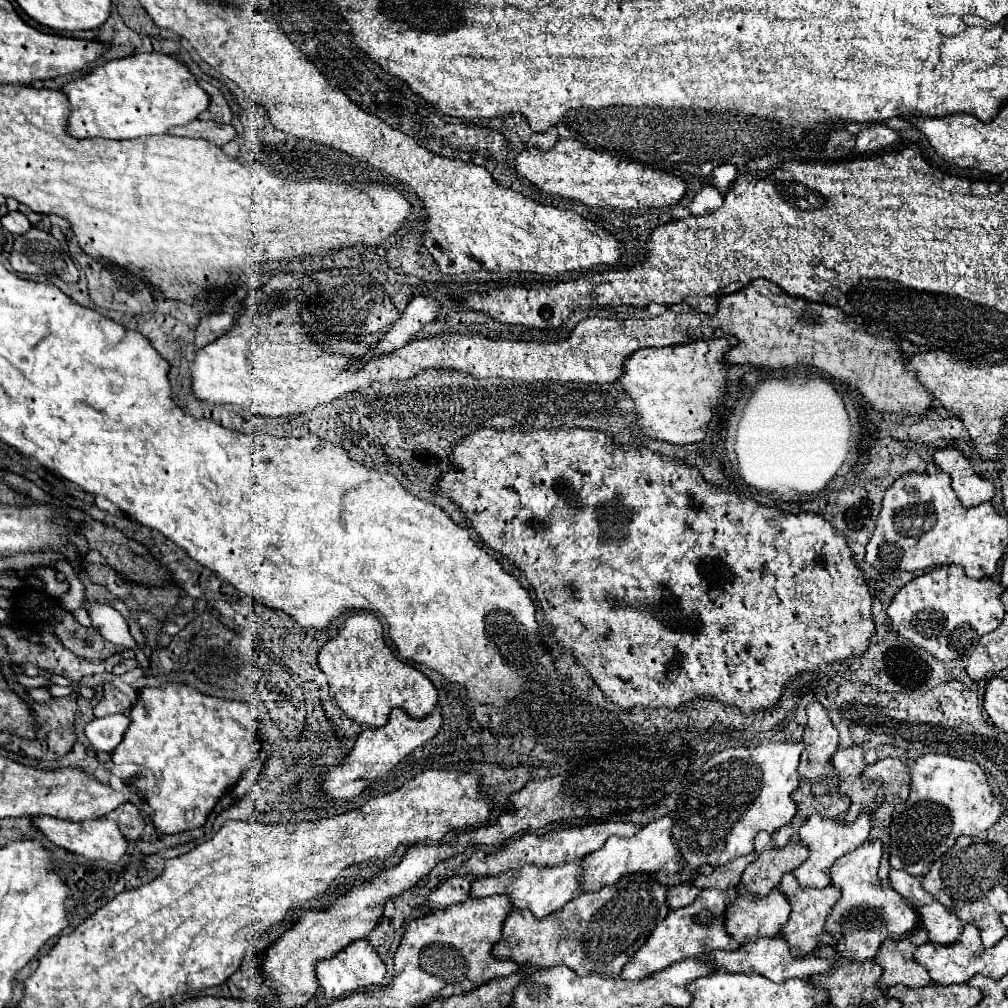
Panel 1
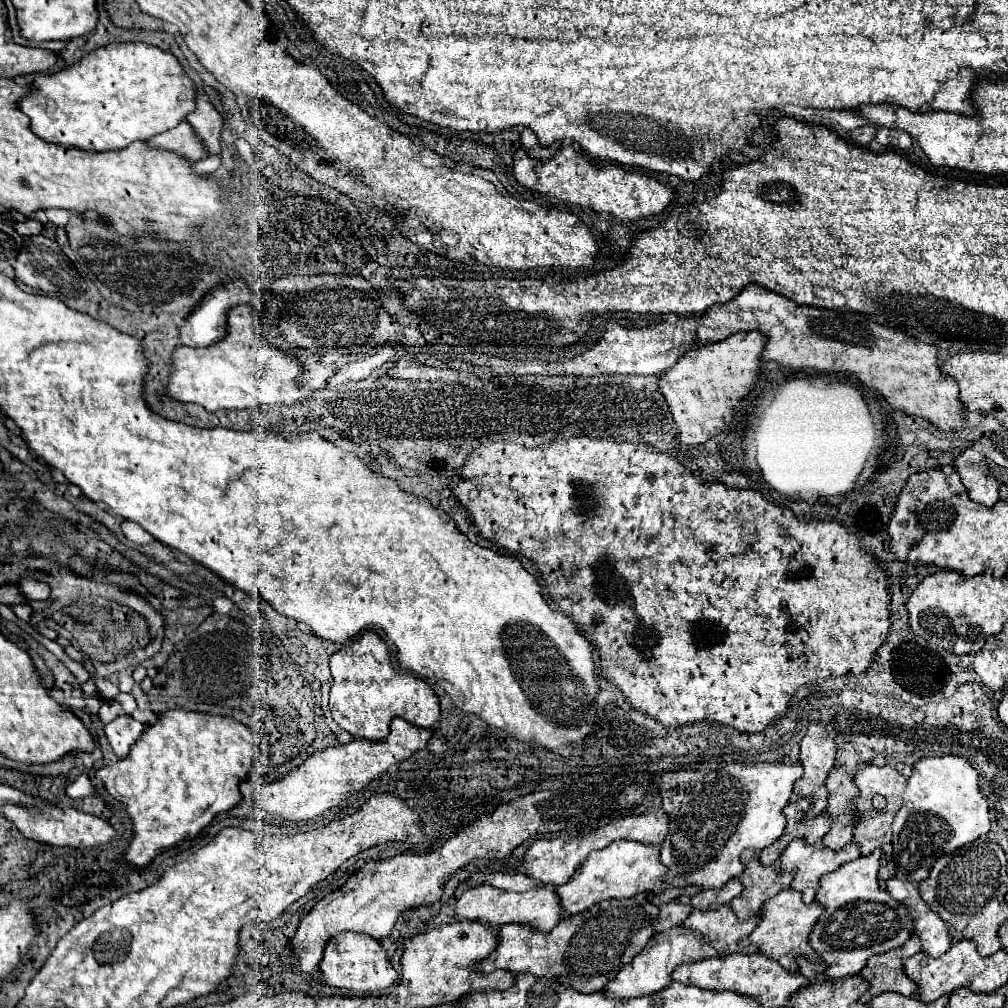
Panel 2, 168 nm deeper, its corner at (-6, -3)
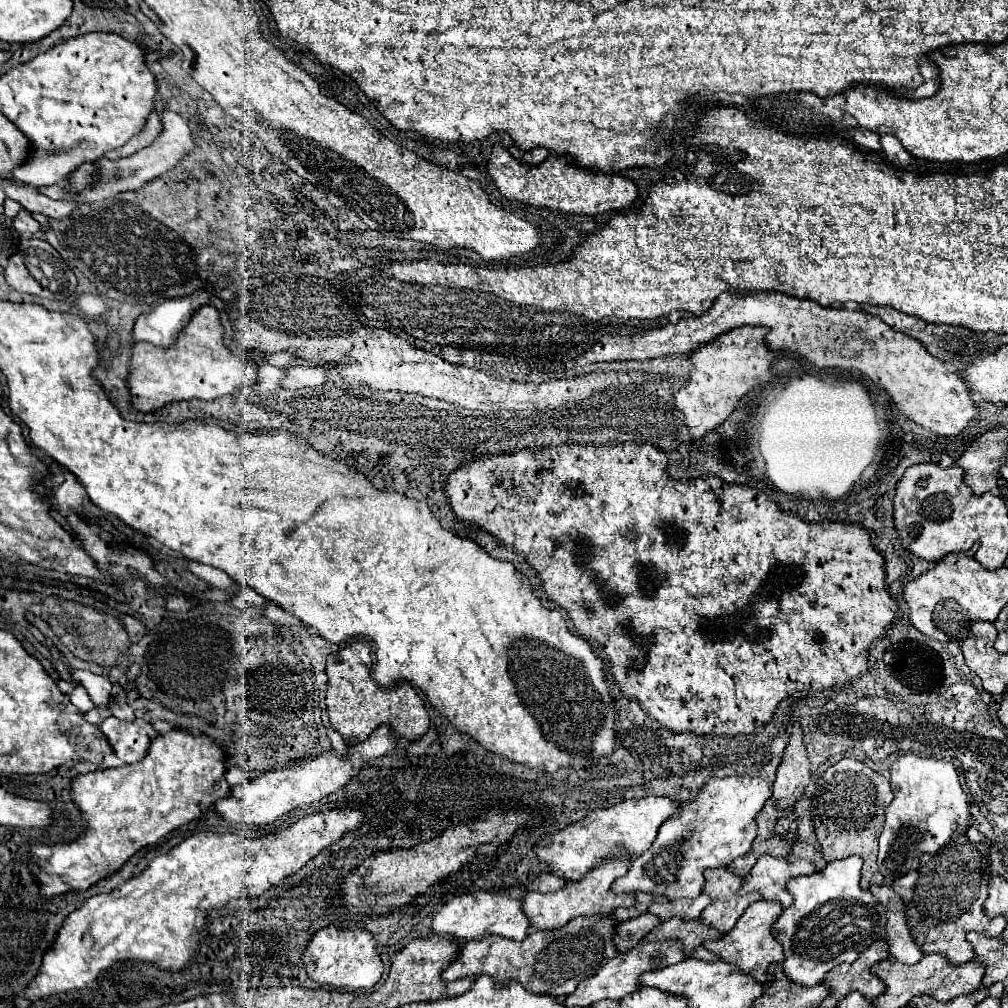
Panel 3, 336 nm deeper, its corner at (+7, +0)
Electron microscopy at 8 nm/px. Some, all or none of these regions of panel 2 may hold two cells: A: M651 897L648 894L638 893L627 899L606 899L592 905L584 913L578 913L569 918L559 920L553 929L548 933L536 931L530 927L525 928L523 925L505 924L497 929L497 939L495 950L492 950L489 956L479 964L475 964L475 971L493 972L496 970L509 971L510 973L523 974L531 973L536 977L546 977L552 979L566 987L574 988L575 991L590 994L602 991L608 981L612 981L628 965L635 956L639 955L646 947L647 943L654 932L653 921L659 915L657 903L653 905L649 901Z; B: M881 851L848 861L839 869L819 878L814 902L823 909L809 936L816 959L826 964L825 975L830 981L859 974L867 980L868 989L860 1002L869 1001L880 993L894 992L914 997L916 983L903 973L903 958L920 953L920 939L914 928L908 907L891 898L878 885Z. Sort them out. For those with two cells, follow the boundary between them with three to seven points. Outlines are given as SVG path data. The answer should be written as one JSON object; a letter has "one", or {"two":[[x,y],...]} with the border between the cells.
{"A":"one","B":{"two":[[913,933],[898,946],[891,948],[887,952],[873,955],[858,973]]}}

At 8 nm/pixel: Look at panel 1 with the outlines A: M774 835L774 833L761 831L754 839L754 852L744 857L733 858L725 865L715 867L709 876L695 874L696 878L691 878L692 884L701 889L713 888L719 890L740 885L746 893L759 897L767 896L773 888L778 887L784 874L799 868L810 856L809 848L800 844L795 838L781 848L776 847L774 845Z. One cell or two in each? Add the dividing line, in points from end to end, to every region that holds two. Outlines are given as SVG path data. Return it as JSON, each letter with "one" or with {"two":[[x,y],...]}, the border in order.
{"A":{"two":[[754,851],[756,857],[742,871],[740,884]]}}

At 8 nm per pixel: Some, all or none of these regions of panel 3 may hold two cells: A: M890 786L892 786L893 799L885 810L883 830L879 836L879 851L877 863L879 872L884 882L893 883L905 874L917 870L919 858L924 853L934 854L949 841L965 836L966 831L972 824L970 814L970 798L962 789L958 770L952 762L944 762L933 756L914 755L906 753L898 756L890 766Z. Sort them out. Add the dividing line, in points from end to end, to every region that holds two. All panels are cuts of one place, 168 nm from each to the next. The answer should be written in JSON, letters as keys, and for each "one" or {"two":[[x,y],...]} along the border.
{"A":"one"}

